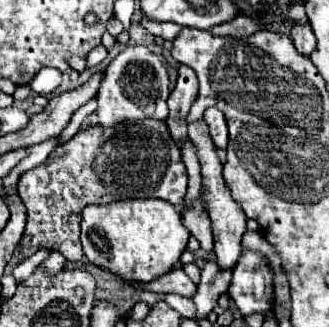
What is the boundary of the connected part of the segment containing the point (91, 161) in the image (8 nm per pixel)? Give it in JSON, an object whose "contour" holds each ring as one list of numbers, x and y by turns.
{"contour":[[127,121,113,129,81,129,71,141,53,149,49,159,23,173,17,191,27,207,27,227,21,239,29,257,39,247,61,251,69,261,81,261,79,245,81,209,89,203,111,203,127,197,159,197,175,207,183,205,187,169,165,121]]}

